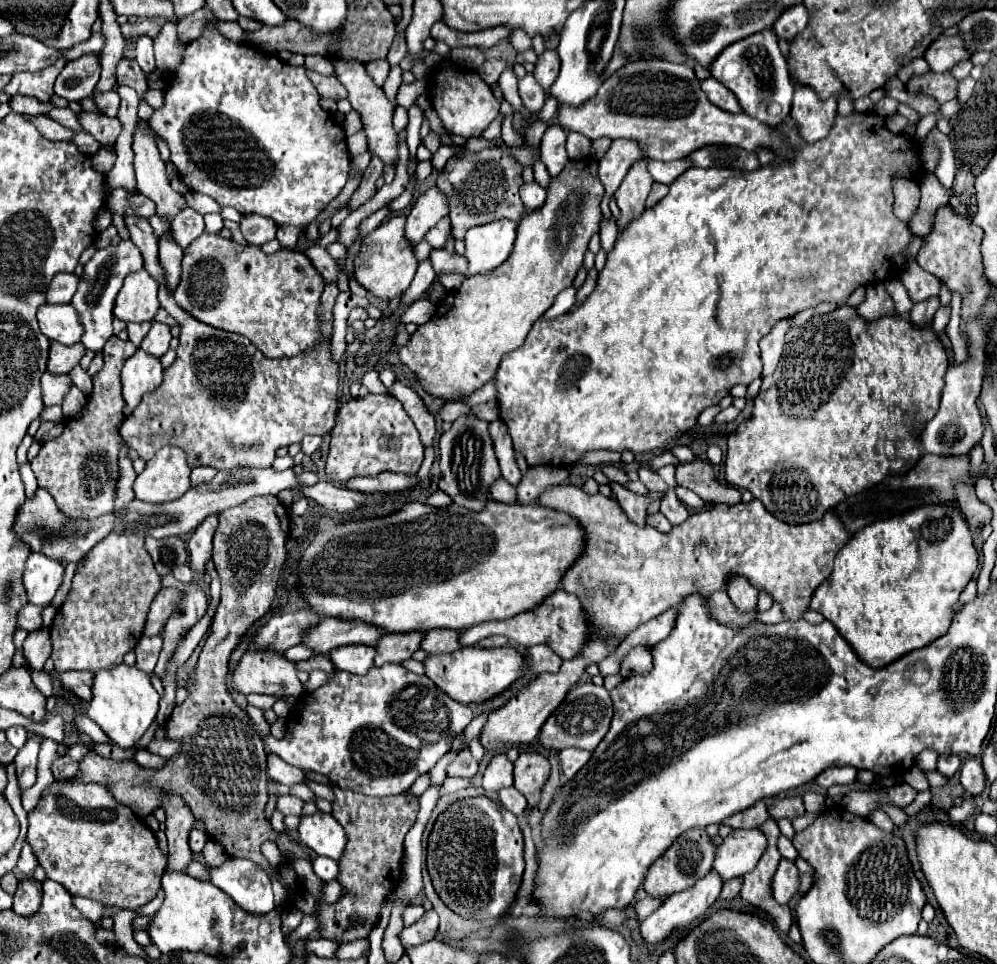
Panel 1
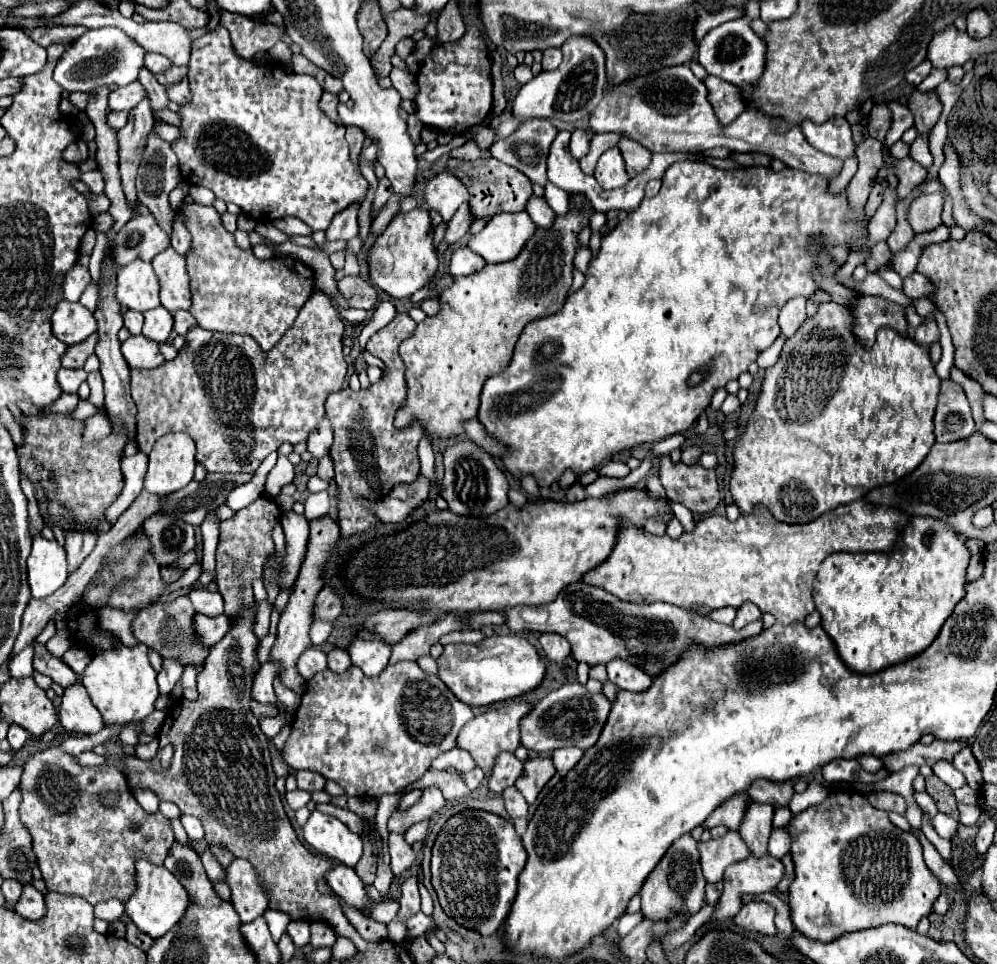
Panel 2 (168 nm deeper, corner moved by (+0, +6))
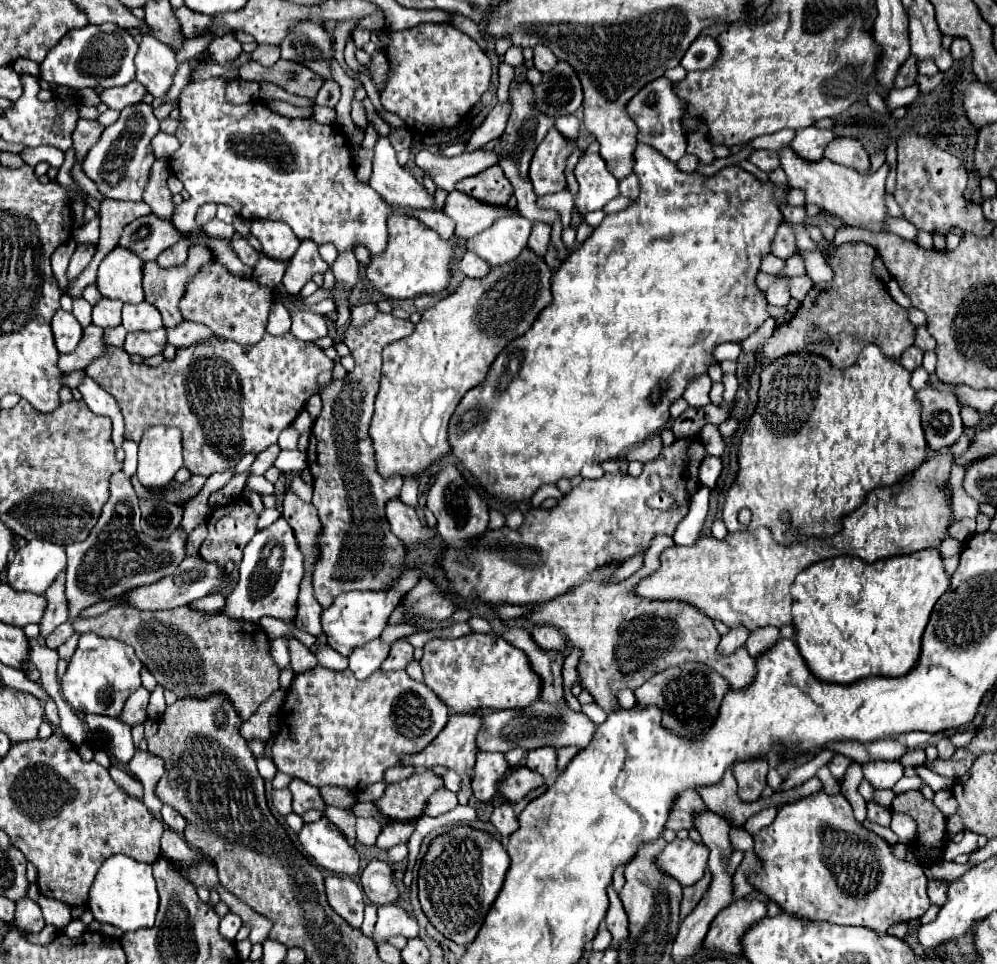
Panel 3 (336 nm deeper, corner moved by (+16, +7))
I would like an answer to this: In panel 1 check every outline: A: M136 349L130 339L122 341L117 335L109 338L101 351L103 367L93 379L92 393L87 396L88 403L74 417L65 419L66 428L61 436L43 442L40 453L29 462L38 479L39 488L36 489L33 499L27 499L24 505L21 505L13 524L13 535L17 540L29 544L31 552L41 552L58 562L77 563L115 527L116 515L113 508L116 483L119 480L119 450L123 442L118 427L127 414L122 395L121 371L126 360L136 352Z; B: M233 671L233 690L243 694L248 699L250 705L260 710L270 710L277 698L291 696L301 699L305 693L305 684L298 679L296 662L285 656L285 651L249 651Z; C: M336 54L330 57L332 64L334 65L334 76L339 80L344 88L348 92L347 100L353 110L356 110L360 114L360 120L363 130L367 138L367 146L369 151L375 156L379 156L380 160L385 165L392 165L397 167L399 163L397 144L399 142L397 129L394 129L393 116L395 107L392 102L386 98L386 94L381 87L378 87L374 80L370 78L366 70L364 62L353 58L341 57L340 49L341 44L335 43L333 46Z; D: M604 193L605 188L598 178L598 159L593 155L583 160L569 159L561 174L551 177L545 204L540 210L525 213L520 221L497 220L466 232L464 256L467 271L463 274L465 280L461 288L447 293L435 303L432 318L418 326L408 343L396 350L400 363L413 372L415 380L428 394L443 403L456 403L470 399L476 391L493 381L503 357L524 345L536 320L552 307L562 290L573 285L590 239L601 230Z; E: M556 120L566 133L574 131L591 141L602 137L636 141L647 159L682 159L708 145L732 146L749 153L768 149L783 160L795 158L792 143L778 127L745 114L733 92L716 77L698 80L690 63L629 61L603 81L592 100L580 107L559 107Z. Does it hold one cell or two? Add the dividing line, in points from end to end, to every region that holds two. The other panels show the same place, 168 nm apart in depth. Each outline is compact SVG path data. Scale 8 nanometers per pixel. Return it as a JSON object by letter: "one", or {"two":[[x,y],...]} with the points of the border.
{"A":{"two":[[39,488],[45,489],[51,495],[59,511],[69,519],[91,520],[112,513]]},"B":{"two":[[246,696],[251,692],[257,692],[273,694],[277,697]]},"C":"one","D":{"two":[[519,221],[513,246],[505,260],[487,272],[475,273],[465,279]]},"E":{"two":[[701,81],[700,87],[712,103],[726,111],[742,111]]}}

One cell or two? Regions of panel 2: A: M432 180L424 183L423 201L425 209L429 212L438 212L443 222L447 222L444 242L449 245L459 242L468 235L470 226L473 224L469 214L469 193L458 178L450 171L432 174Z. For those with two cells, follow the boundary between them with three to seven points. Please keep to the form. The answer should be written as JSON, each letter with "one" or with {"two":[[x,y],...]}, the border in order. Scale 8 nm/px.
{"A":{"two":[[466,203],[451,216],[448,222]]}}

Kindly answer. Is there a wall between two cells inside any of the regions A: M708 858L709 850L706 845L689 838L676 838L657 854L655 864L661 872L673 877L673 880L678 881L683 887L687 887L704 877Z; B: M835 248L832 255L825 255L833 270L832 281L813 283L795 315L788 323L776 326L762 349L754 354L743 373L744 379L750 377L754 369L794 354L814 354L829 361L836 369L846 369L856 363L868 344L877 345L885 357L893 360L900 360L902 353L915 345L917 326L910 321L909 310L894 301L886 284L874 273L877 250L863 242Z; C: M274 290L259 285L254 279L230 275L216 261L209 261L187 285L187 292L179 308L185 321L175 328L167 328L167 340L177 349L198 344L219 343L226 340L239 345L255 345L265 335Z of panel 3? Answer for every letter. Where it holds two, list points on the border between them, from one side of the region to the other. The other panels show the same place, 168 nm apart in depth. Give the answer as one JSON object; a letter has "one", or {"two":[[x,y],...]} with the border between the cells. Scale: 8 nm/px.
{"A":"one","B":"one","C":{"two":[[185,320],[190,319],[201,322],[216,334],[227,339]]}}

